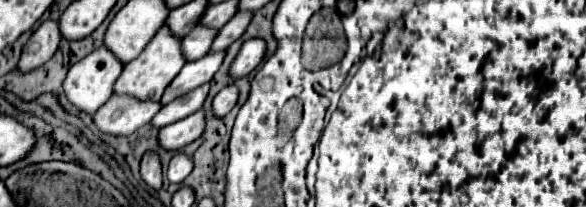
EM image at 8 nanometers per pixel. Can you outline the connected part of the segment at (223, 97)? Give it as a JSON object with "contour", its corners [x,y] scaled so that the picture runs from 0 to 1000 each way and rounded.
{"contour":[[[391,406],[384,415],[367,473],[363,473],[363,502],[360,502],[360,541],[367,570],[381,570],[404,493],[404,464],[408,464],[408,435],[401,406]]]}

